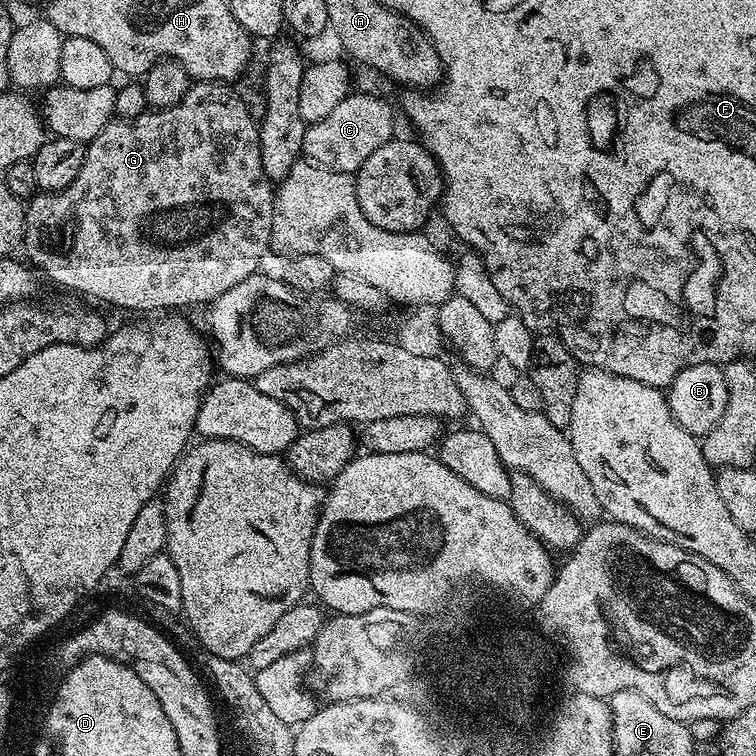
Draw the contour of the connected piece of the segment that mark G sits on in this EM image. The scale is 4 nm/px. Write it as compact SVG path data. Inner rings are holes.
M202 80L193 83L188 93L177 105L159 110L147 110L132 119L113 118L101 130L94 139L88 141L86 145L86 158L82 162L82 170L78 170L78 178L74 178L74 182L70 182L70 186L66 186L61 192L40 192L31 197L27 201L24 209L24 242L23 251L28 251L27 259L41 273L45 272L50 279L56 284L61 284L64 288L69 288L72 292L81 292L84 296L93 296L96 300L101 300L104 304L113 304L116 308L125 308L128 312L160 312L163 308L188 308L191 304L211 305L213 300L217 300L222 294L226 294L226 290L230 290L233 286L238 286L238 282L246 282L246 278L257 275L261 271L260 263L264 260L264 255L269 255L270 245L272 243L272 213L274 211L274 184L269 180L268 175L262 170L262 154L260 153L260 129L258 127L257 117L252 117L252 112L231 92L229 85L224 82L215 80Z

